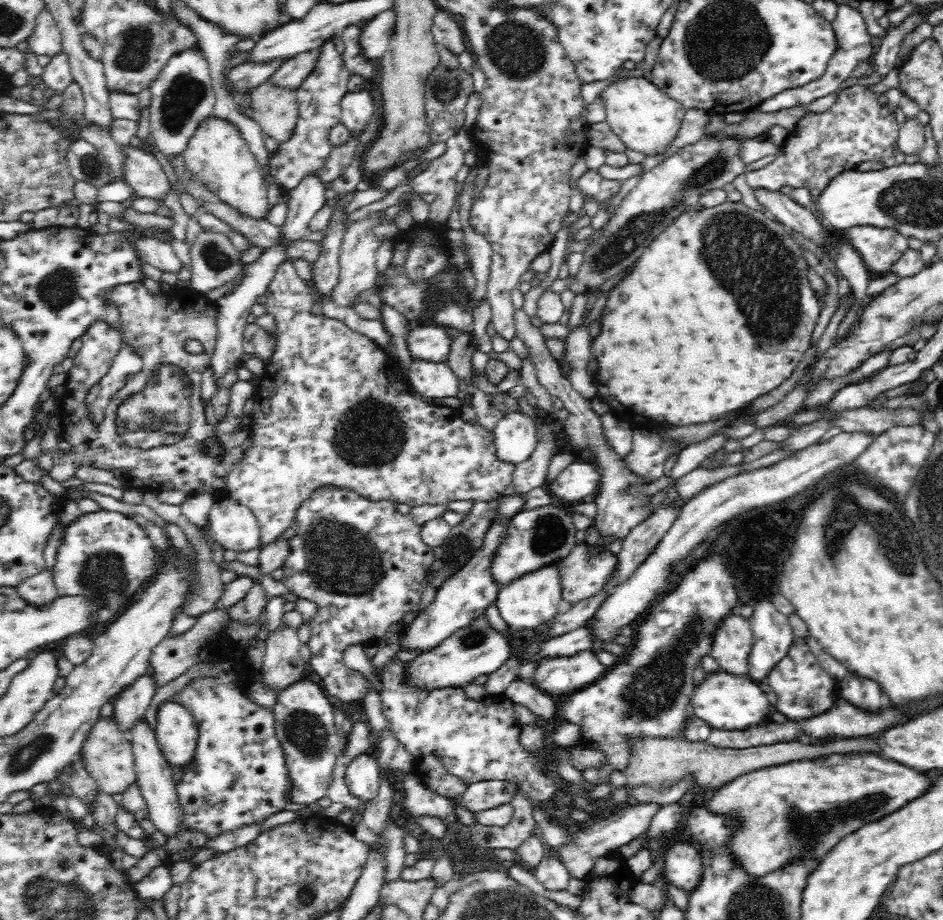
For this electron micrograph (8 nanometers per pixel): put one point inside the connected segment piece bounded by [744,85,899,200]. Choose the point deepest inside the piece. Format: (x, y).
(856, 128)

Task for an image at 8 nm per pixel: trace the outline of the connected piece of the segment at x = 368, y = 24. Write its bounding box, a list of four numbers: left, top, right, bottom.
[358,9,396,62]

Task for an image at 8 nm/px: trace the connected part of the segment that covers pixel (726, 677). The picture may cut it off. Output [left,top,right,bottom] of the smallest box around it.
[692,670,773,731]

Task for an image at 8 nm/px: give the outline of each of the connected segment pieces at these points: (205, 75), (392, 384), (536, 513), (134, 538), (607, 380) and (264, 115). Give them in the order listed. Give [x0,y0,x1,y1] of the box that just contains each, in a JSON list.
[[150,49,216,162],[226,259,516,546],[492,504,578,586],[50,509,161,628],[591,202,821,426],[249,82,299,144]]

